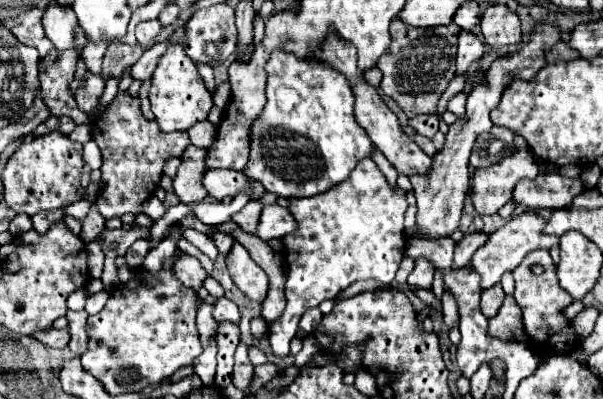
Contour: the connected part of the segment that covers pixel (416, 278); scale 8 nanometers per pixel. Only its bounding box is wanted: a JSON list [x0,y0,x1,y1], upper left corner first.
[408,259,434,289]

